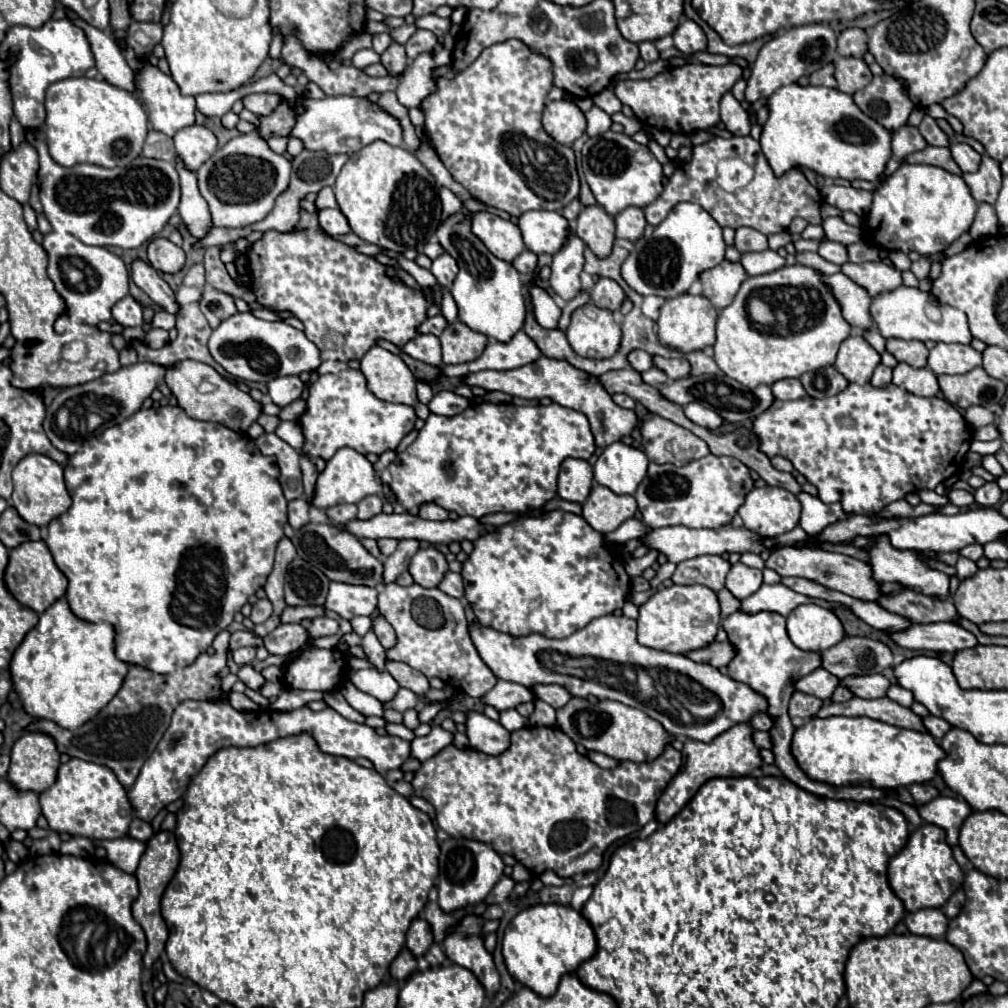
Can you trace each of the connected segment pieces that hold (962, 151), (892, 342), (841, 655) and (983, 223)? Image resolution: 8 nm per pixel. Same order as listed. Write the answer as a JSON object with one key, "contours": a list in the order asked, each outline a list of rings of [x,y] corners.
{"contours":[[[[951,144],[951,154],[963,172],[977,172],[981,164],[981,154],[969,144]]],[[[889,338],[887,340],[887,352],[893,354],[897,362],[905,362],[905,364],[909,364],[913,368],[925,368],[927,366],[929,350],[919,340]]],[[[845,636],[837,646],[821,652],[821,668],[837,678],[881,674],[889,668],[889,648],[879,640]]],[[[979,204],[977,216],[975,216],[973,226],[971,226],[971,230],[969,230],[971,238],[973,238],[973,240],[989,238],[989,236],[995,236],[997,230],[999,230],[999,222],[997,222],[995,208],[993,208],[991,204]]]]}

